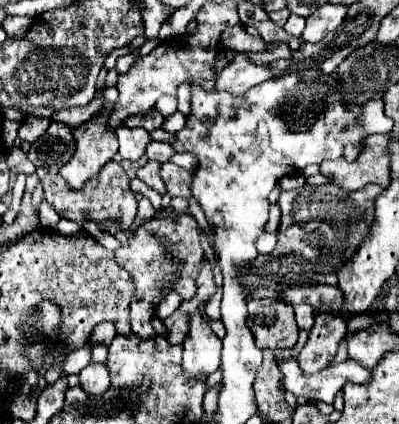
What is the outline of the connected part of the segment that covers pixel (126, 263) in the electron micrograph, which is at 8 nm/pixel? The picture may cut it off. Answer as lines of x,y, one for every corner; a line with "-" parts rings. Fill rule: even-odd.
177,213
177,217
155,218
146,222
133,233
133,237
129,239
127,245
121,245
115,251
115,261
135,281
135,297
133,297
133,303
129,305
131,331
141,337
157,335
151,325
151,319
157,313
163,283
169,283
169,279
173,279
171,289
177,291
185,301
197,293
195,279
199,277
201,265
205,261
205,253
203,253
203,247
199,241
195,217
187,215
187,213
-
151,234
163,235
167,239
167,247
160,245
155,237
151,237

